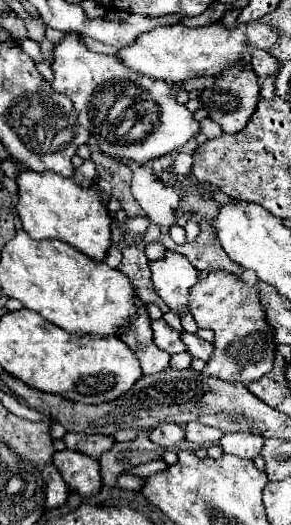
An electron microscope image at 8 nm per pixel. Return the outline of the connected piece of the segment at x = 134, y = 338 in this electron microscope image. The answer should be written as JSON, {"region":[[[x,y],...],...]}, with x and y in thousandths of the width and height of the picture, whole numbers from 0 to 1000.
{"region":[[[478,573],[478,604],[464,604],[464,611],[450,611],[450,627],[436,623],[423,630],[423,650],[436,653],[436,661],[457,665],[457,676],[478,684],[485,691],[485,707],[498,714],[526,714],[546,710],[560,703],[581,703],[581,688],[588,676],[546,669],[546,661],[526,653],[526,630],[519,630],[519,608],[505,600],[498,581]]]}

